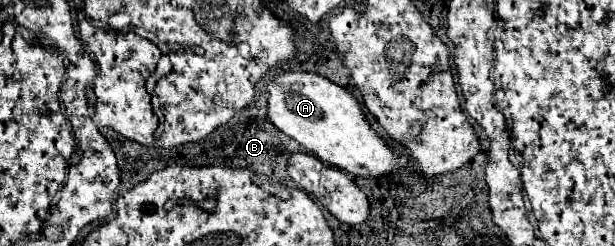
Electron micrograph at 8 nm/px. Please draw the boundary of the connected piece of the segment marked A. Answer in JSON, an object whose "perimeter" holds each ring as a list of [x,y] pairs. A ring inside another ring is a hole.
{"perimeter":[[[286,71],[268,85],[268,121],[284,135],[298,141],[322,163],[334,165],[354,177],[382,177],[394,167],[408,163],[406,155],[396,155],[382,137],[366,123],[362,105],[340,85],[310,71]]]}

